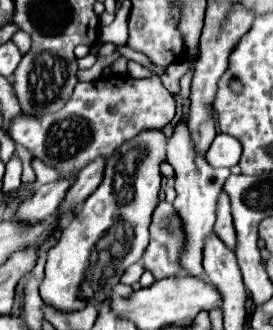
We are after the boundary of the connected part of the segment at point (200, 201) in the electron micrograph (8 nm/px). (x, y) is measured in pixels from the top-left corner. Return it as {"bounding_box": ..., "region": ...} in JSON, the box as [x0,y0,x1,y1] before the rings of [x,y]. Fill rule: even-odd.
{"bounding_box":[168,122,230,276],"region":[[[184,122],[178,124],[178,128],[174,130],[174,134],[170,136],[168,142],[168,162],[174,166],[176,170],[176,200],[174,200],[174,210],[178,212],[180,220],[182,220],[182,228],[184,228],[184,248],[180,254],[180,266],[184,270],[184,274],[188,276],[200,276],[204,272],[202,268],[202,252],[204,252],[204,244],[206,238],[212,232],[214,226],[214,208],[216,208],[216,198],[218,192],[222,190],[226,178],[230,174],[226,174],[226,170],[216,170],[212,168],[202,156],[198,156],[192,148],[190,142],[190,134]]]}

